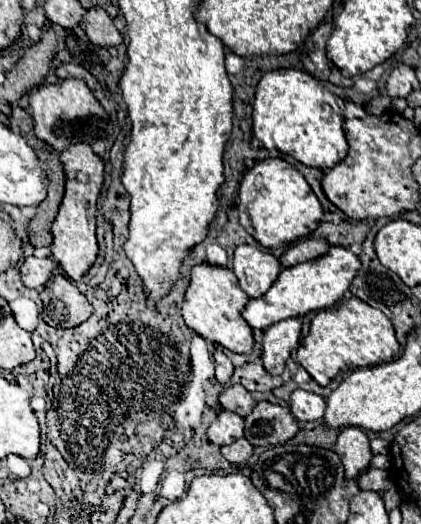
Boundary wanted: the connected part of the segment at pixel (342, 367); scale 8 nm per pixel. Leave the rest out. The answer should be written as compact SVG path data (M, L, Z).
M350 298L316 314L310 324L310 334L302 338L298 348L298 362L320 386L328 386L338 374L348 374L354 368L392 362L398 352L400 344L394 336L394 326L388 316L360 298Z

